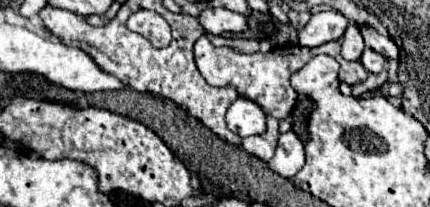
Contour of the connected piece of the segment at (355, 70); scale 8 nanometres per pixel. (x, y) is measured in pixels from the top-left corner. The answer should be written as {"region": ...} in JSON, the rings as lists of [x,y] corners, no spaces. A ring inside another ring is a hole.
{"region":[[[203,35],[197,43],[195,43],[195,63],[199,73],[203,75],[203,79],[213,85],[213,87],[225,87],[225,85],[233,85],[237,87],[239,95],[245,95],[249,99],[253,99],[255,103],[259,103],[263,107],[263,111],[267,115],[273,115],[275,119],[287,119],[297,103],[299,93],[293,91],[289,79],[293,73],[297,73],[305,63],[309,63],[311,57],[319,55],[319,53],[327,53],[331,57],[341,63],[341,79],[339,81],[347,81],[349,85],[357,85],[361,81],[367,79],[367,71],[359,61],[345,61],[341,57],[341,43],[339,41],[329,41],[325,45],[319,45],[315,49],[307,49],[307,47],[277,47],[271,49],[267,55],[265,53],[253,53],[253,55],[243,55],[243,53],[235,53],[229,47],[213,47],[207,39],[207,35]]]}

